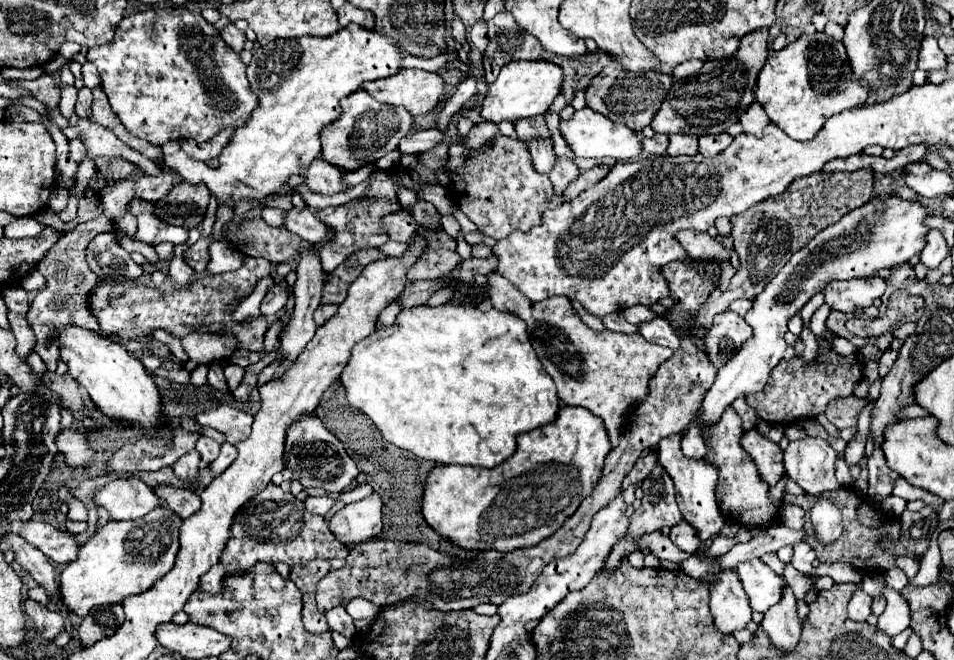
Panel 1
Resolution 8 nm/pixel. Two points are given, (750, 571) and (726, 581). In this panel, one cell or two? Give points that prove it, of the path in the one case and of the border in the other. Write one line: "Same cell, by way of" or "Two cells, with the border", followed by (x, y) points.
Two cells, with the border (736, 571), (737, 576), (739, 576), (740, 578), (742, 587), (744, 588), (746, 595), (748, 595), (748, 599), (751, 608), (753, 609), (753, 612)

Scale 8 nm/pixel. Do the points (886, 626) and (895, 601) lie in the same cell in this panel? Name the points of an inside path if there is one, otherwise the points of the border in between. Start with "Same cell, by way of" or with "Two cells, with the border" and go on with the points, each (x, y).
Same cell, by way of (896, 614)

